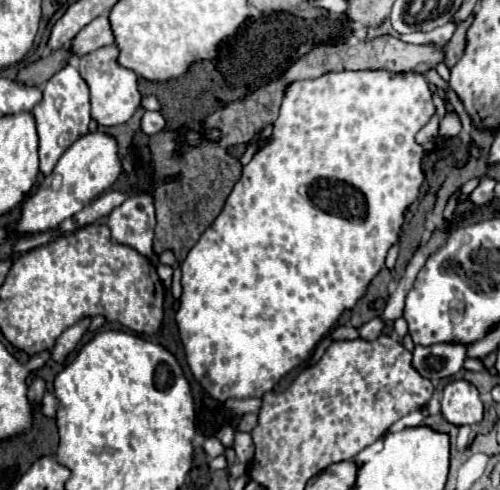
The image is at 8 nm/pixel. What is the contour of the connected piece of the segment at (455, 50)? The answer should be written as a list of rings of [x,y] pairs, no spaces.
[[[467,17],[463,23],[457,25],[451,41],[447,43],[447,47],[445,47],[445,51],[443,51],[443,53],[445,53],[445,65],[447,65],[449,69],[461,59],[461,53],[463,53],[463,49],[465,49],[465,31],[469,29],[471,19],[473,19],[473,17]]]

